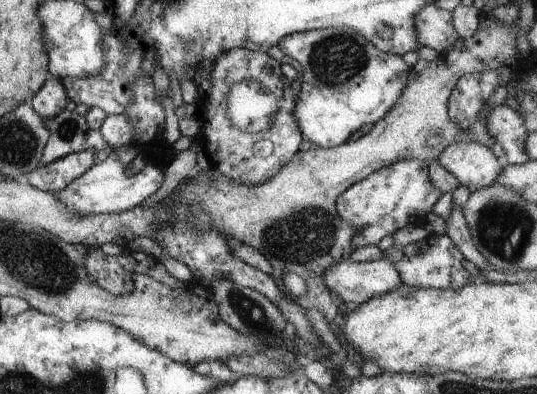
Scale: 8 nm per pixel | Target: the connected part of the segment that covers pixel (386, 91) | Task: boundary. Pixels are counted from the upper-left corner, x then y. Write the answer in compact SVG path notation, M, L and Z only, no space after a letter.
M326 28L325 30L308 30L283 37L279 48L303 66L301 92L296 96L295 119L305 141L316 146L331 148L346 143L349 136L365 125L375 125L397 105L403 89L409 83L410 66L402 56L390 55L379 51L353 29Z

